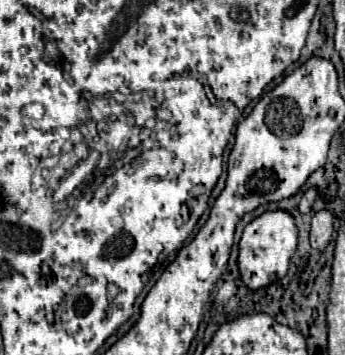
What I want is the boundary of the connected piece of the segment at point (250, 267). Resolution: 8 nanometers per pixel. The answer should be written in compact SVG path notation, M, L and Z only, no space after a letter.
M283 210L263 212L259 218L255 218L245 226L243 236L239 240L237 264L243 284L249 290L259 290L277 282L277 278L283 278L287 274L287 266L295 248L297 248L297 228L293 216Z

